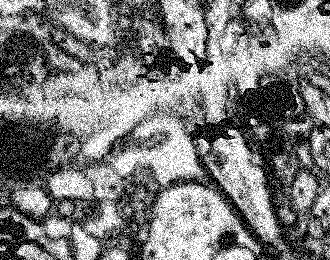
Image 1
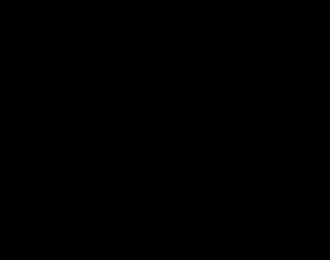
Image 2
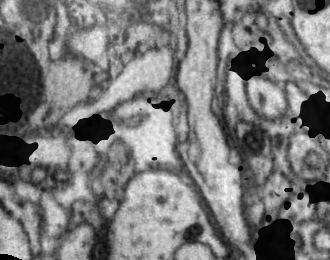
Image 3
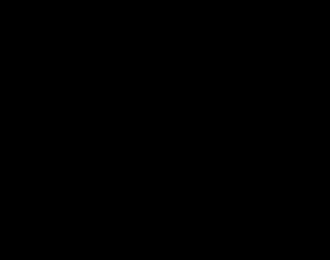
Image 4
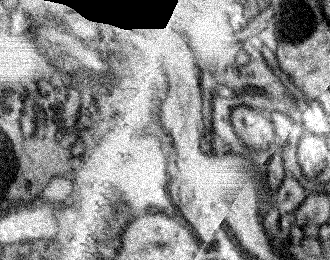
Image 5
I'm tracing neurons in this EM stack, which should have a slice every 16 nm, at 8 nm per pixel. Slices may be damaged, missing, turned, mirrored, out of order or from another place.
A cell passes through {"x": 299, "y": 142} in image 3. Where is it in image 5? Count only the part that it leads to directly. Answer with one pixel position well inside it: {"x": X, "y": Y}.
{"x": 318, "y": 163}

